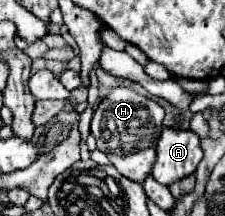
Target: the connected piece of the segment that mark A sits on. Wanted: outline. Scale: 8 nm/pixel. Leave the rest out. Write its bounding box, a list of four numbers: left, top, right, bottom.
[153,128,203,186]

